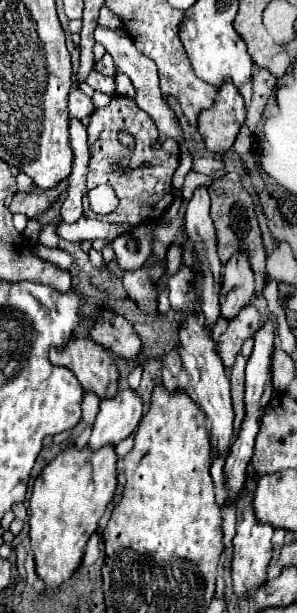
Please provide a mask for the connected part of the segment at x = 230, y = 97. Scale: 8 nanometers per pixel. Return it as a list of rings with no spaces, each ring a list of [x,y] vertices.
[[[225,81],[217,89],[215,103],[209,109],[203,109],[197,117],[197,129],[205,139],[205,145],[213,153],[225,153],[233,147],[233,141],[245,123],[245,105],[243,97]]]

